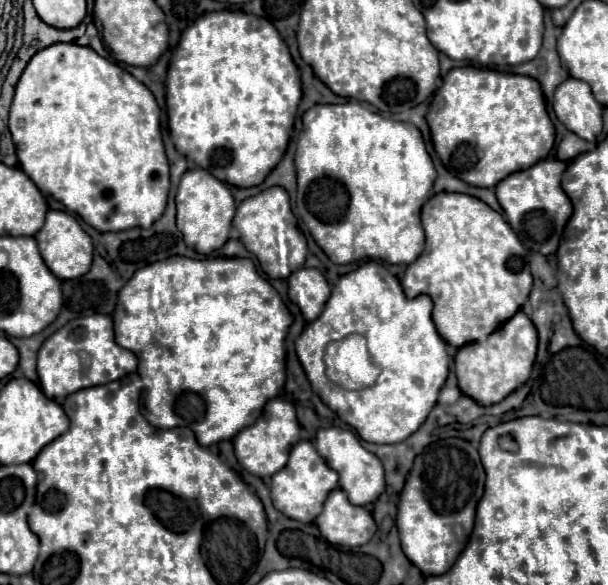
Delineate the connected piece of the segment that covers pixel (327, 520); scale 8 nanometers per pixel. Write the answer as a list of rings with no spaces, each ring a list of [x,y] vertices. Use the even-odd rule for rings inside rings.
[[[340,488],[326,498],[324,510],[316,518],[316,526],[330,544],[350,548],[366,544],[376,532],[372,514],[364,506],[350,504],[346,492]]]

